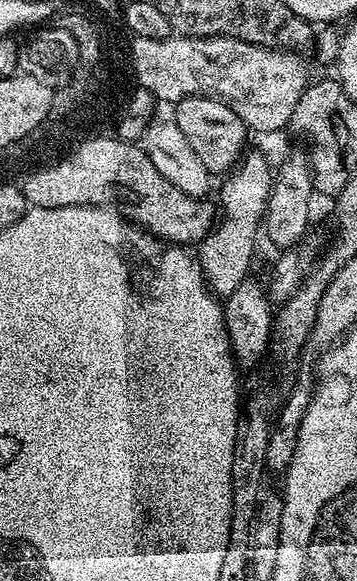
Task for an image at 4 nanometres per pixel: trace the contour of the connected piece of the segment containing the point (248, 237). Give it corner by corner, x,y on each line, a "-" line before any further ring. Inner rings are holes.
261,152
244,154
237,166
226,176
223,188
217,196
221,208
221,220
208,236
199,243
197,262
204,278
214,294
221,297
231,295
233,290
250,274
251,257
258,233
270,201
273,182
273,167

